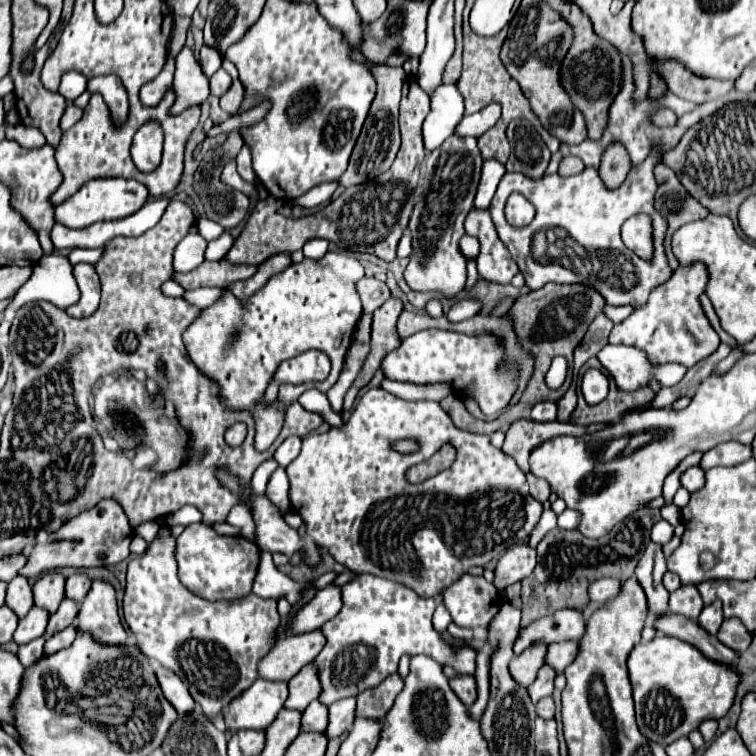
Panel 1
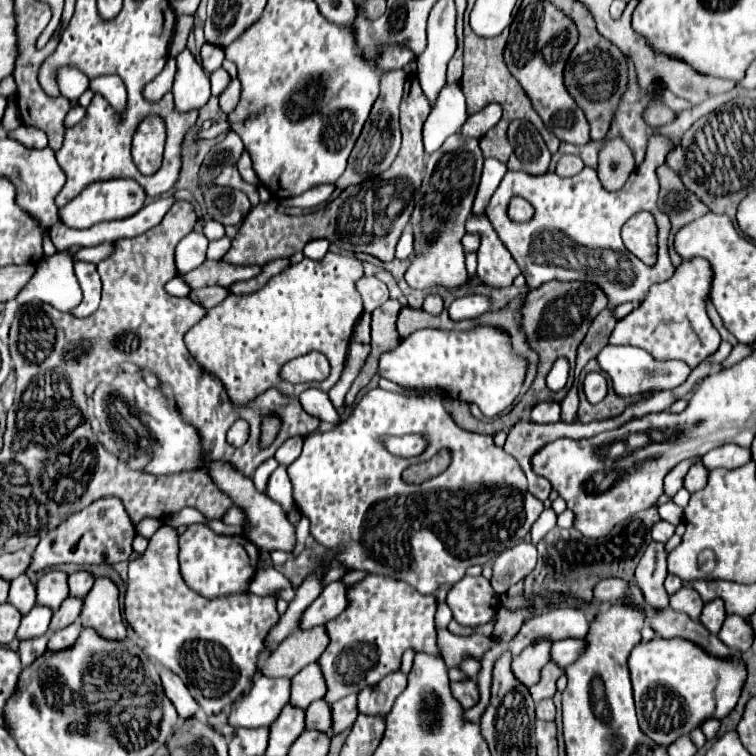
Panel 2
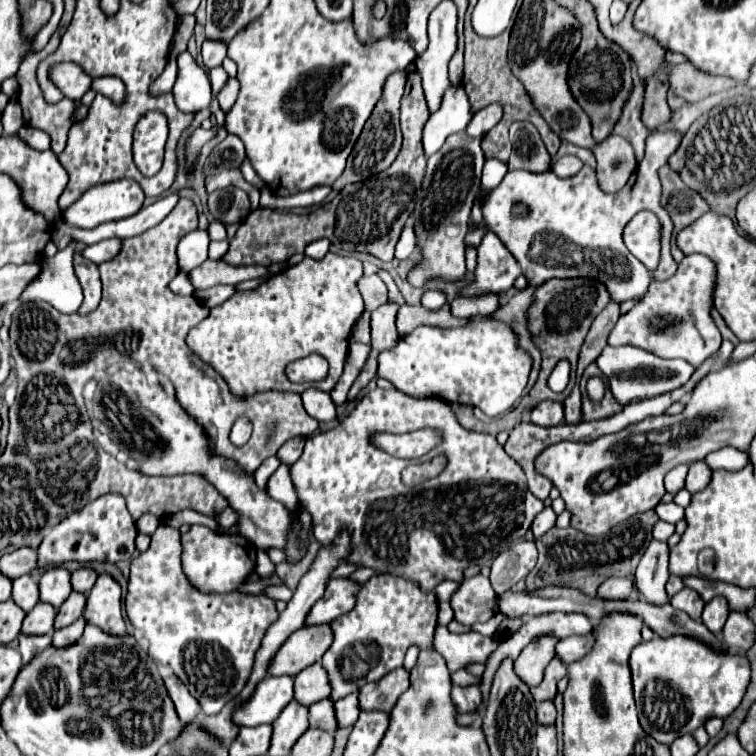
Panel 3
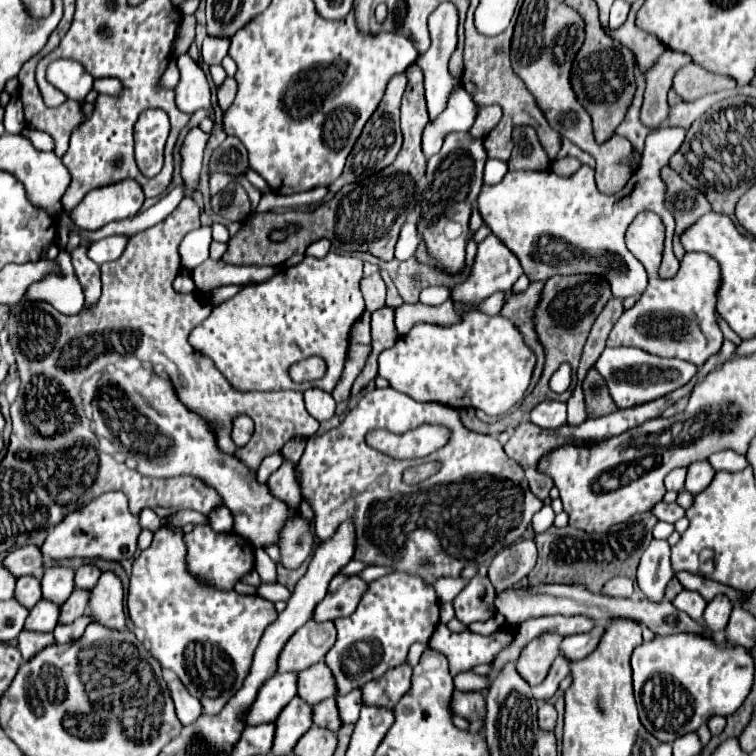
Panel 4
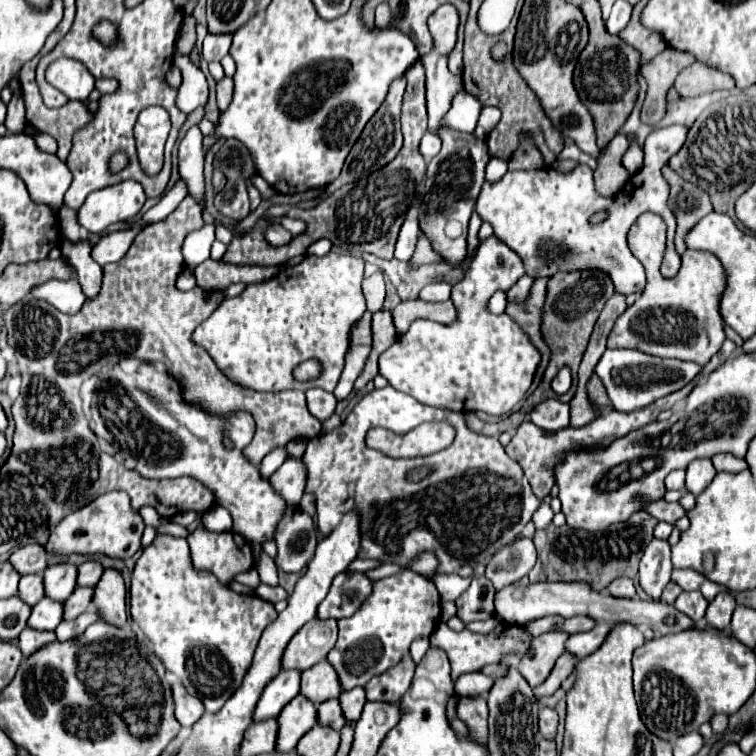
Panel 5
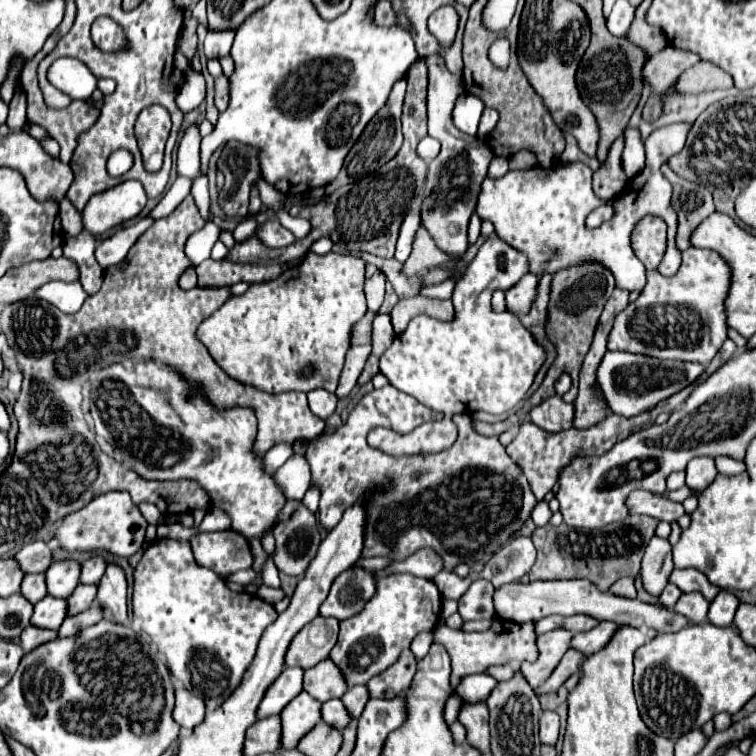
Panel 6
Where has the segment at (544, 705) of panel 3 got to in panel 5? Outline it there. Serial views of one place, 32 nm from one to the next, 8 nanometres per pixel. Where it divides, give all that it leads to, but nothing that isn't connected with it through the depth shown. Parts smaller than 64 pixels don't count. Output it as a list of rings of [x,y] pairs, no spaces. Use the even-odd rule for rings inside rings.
[[[542,706],[540,708],[540,732],[542,736],[556,736],[556,726],[558,726],[558,714],[554,708]]]

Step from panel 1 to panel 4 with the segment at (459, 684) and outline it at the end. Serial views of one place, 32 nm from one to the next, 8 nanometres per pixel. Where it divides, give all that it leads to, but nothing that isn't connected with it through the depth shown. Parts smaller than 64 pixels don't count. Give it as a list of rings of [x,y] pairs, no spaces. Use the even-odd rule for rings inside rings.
[[[454,688],[452,694],[452,708],[458,716],[466,716],[470,718],[470,722],[476,720],[484,720],[486,708],[484,708],[484,694],[478,690],[470,690],[470,692],[462,692],[458,688]]]

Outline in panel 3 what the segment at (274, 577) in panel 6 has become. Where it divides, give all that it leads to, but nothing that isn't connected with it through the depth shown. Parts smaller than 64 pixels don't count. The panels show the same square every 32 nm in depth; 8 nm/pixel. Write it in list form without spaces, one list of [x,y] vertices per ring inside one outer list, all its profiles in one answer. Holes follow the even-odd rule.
[[[258,552],[258,566],[256,566],[256,572],[258,572],[260,576],[268,576],[270,572],[274,572],[274,564],[272,564],[270,558],[268,558],[266,554],[262,554],[262,552]]]

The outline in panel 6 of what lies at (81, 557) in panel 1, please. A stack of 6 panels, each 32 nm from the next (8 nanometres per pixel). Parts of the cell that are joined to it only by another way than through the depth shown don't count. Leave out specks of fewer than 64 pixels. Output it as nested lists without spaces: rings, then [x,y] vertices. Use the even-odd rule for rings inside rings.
[[[106,492],[102,496],[92,498],[90,504],[84,508],[68,514],[62,526],[56,530],[54,540],[60,548],[74,552],[74,550],[106,550],[112,556],[134,556],[144,544],[146,520],[140,510],[132,504],[128,492]]]

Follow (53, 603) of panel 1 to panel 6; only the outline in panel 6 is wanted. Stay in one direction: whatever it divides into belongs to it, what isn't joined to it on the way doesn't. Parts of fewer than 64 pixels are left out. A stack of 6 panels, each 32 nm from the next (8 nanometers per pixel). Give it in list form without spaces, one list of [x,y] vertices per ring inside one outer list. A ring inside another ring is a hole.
[[[62,560],[52,564],[46,570],[46,588],[48,594],[54,598],[66,600],[74,588],[78,586],[78,576],[80,576],[80,564],[72,560]]]

